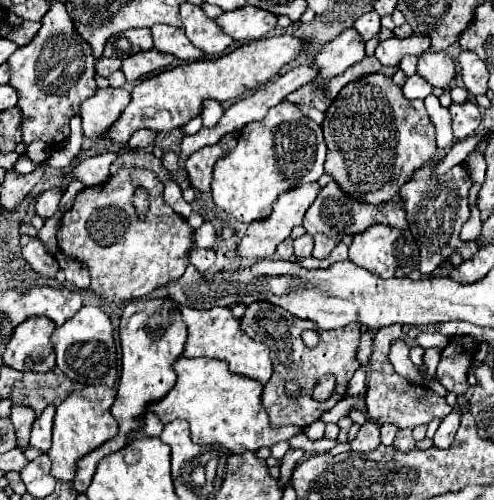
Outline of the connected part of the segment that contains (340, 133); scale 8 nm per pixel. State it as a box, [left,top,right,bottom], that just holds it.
[323,73,437,205]

